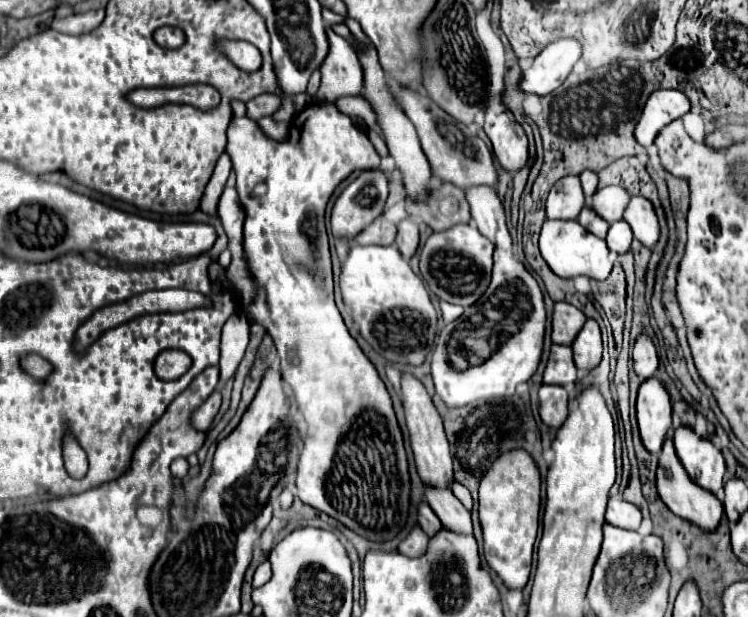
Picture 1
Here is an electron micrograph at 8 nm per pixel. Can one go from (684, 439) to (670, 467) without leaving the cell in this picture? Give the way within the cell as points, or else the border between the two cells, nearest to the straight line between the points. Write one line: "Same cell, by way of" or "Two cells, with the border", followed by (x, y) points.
Two cells, with the border (672, 438), (675, 452), (689, 478), (692, 478), (693, 482), (697, 483), (697, 486), (708, 490), (722, 501)

